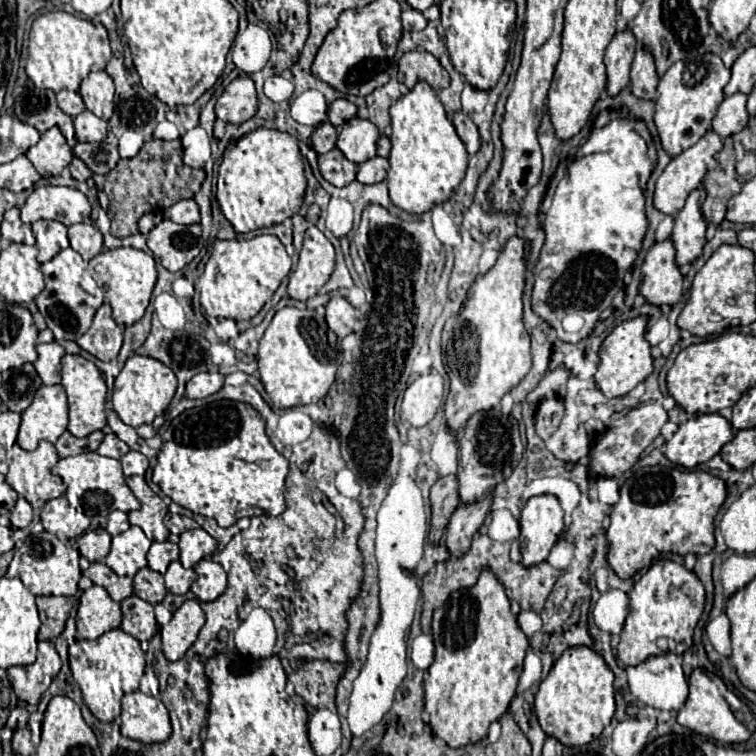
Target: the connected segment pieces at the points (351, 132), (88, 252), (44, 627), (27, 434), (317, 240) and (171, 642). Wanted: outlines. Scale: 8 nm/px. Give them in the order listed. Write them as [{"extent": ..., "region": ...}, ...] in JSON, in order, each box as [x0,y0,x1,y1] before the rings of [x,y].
[{"extent":[337,116,379,164],"region":[[[355,116],[347,124],[343,124],[337,138],[337,148],[345,154],[347,160],[361,164],[375,156],[377,140],[379,140],[379,130],[375,128],[375,124]]]},{"extent":[69,222,103,262],"region":[[[81,222],[69,226],[69,242],[75,252],[81,254],[85,262],[103,250],[103,234],[91,222]]]},{"extent":[37,596,73,640],"region":[[[39,596],[37,598],[37,608],[41,616],[39,640],[53,640],[63,632],[71,606],[73,606],[71,598],[67,596]]]},{"extent":[17,386,67,450],"region":[[[41,386],[31,406],[21,414],[17,444],[35,450],[41,440],[57,442],[67,430],[67,396],[63,386]]]},{"extent":[287,226,335,300],"region":[[[311,226],[305,232],[303,248],[299,252],[299,264],[289,274],[287,292],[293,300],[309,300],[313,298],[321,286],[329,280],[335,268],[335,250],[333,244],[325,238],[325,234]]]},{"extent":[161,600,205,662],"region":[[[197,600],[183,602],[175,612],[169,624],[161,626],[163,654],[167,660],[175,662],[185,656],[185,652],[195,642],[201,626],[205,624],[205,614]]]}]

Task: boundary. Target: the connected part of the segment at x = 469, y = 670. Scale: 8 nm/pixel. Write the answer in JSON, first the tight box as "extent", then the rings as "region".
{"extent":[425,568,529,748],"region":[[[485,568],[475,586],[453,592],[449,600],[435,610],[433,640],[437,646],[437,654],[435,662],[425,674],[425,712],[429,714],[429,726],[433,734],[445,740],[451,748],[483,742],[489,734],[491,722],[501,720],[515,696],[519,674],[523,670],[523,658],[529,648],[529,640],[521,632],[517,618],[509,608],[505,588],[491,574],[491,570]]]}

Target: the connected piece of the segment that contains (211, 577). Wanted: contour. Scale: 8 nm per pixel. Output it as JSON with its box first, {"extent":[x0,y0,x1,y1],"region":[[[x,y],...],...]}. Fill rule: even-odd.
{"extent":[191,558,227,602],"region":[[[203,558],[193,570],[197,572],[197,580],[191,586],[191,592],[197,596],[197,600],[213,602],[227,588],[227,574],[219,562]]]}

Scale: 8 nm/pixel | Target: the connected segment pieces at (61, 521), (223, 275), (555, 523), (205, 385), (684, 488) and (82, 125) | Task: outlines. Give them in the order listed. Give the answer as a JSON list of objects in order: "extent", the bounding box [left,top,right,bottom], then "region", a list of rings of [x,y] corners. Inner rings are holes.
[{"extent":[41,496,89,538],"region":[[[59,496],[55,500],[49,500],[43,506],[41,524],[51,534],[65,536],[65,538],[77,538],[87,530],[89,518],[83,514],[77,514],[77,510],[71,508],[71,504],[67,504],[67,498]]]},{"extent":[199,234,291,320],"region":[[[261,234],[249,240],[215,240],[213,252],[199,278],[201,306],[209,316],[251,320],[275,294],[291,270],[291,258],[277,236]]]},{"extent":[521,496,563,566],"region":[[[533,496],[525,502],[521,516],[521,564],[535,566],[547,560],[563,532],[563,508],[555,496]]]},{"extent":[185,372,225,400],"region":[[[201,372],[201,374],[195,374],[189,382],[187,382],[187,392],[185,396],[189,400],[195,400],[195,398],[207,398],[215,392],[221,390],[225,382],[225,376],[221,372]]]},{"extent":[607,466,725,578],"region":[[[649,466],[631,474],[619,492],[619,502],[611,508],[611,524],[607,536],[607,562],[619,578],[631,578],[639,570],[647,568],[661,554],[709,554],[715,548],[713,520],[725,502],[725,482],[703,470],[679,470],[665,466]]]},{"extent":[75,110,107,142],"region":[[[85,110],[75,120],[75,136],[79,142],[101,142],[107,136],[107,122]]]}]

